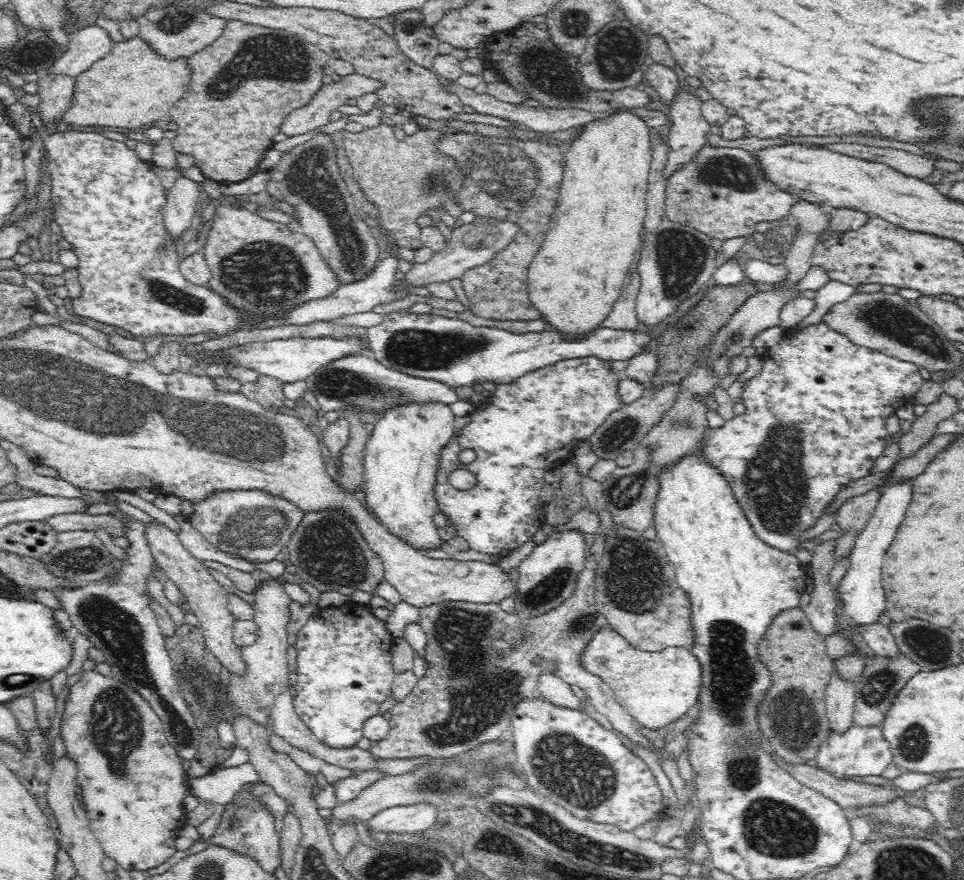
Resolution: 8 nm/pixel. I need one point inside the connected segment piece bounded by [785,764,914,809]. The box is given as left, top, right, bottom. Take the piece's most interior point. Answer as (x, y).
(843, 792)

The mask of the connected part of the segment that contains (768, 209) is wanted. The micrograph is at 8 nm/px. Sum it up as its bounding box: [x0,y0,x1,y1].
[662,146,798,242]

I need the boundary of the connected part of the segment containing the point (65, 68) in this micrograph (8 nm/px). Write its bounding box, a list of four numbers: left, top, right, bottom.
[54,21,113,78]

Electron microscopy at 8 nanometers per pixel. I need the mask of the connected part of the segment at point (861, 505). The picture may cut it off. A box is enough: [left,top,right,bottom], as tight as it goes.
[835,489,880,557]

